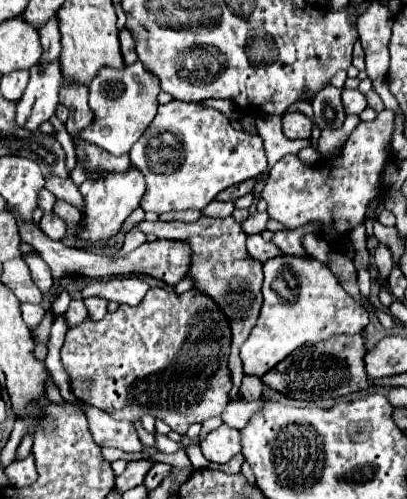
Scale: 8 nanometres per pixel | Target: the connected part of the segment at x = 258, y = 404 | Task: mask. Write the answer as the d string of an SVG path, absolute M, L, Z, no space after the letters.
M237 399L237 401L229 403L229 409L223 411L223 421L225 421L227 425L235 427L235 429L243 429L243 427L249 423L249 419L251 419L259 409L263 409L263 405L265 405L263 399L261 399L261 401L251 401L251 403L245 403L243 399Z

